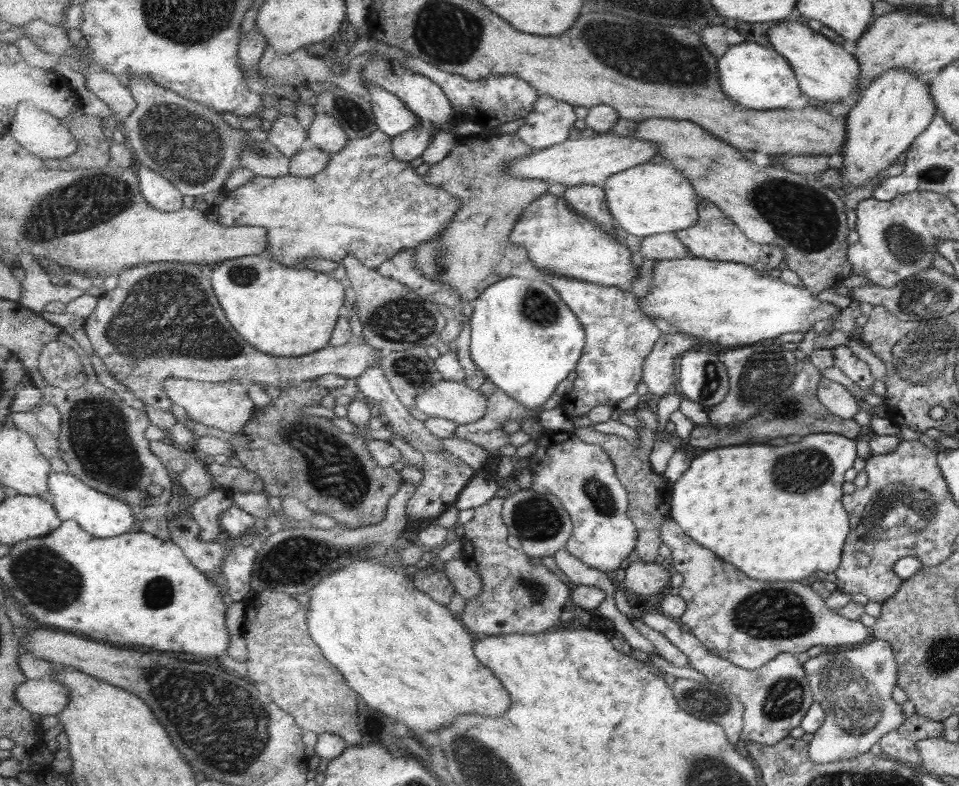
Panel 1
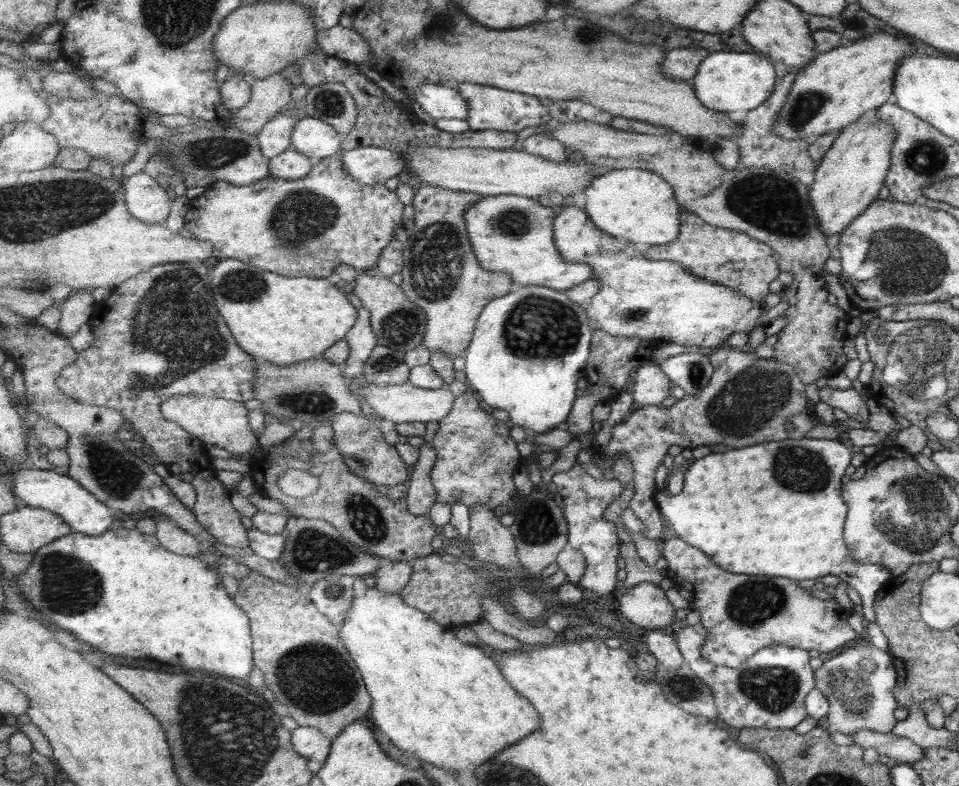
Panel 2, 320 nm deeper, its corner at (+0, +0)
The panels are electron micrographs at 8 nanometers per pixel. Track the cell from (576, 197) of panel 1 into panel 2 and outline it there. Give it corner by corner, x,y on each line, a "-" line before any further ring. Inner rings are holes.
565,206
556,218
555,226
557,247
565,260
587,263
595,270
594,278
601,283
601,292
586,302
584,307
593,328
599,327
607,334
696,346
702,351
725,346
725,341
733,332
748,334
751,328
759,326
757,320
766,312
765,303
753,302
732,287
701,280
681,263
647,259
645,254
635,250
635,243
625,238
615,238
597,227
584,208

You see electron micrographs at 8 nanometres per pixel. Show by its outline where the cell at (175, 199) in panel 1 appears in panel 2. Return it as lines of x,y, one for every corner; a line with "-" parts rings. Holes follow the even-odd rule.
135,173
126,179
125,198
133,216
145,223
164,224
171,214
167,189
149,174

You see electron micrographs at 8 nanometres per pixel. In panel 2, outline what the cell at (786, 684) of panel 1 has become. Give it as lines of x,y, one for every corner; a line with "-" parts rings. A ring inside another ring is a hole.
703,623
681,624
673,633
675,633
677,644
688,662
686,670
693,676
702,678
712,688
713,693
715,693
715,703
719,709
719,717
723,723
730,726
731,730
736,732
739,729
793,729
803,719
808,718
803,702
805,695
814,687
814,676
813,670
809,667
810,657
807,651
777,644
760,649
737,668
729,668
711,662
704,657
702,650
708,637
708,630

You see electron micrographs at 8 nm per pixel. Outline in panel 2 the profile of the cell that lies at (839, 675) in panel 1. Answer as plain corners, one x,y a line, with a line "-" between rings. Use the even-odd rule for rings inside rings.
864,639
857,647
850,647
822,662
821,666
813,671
813,676
814,687
827,699
827,721
824,728
828,734
838,732
849,735
859,730
886,734
893,729
896,724
893,712
897,706
891,692
896,681
896,672
890,656
885,651
876,649
873,645
866,645

